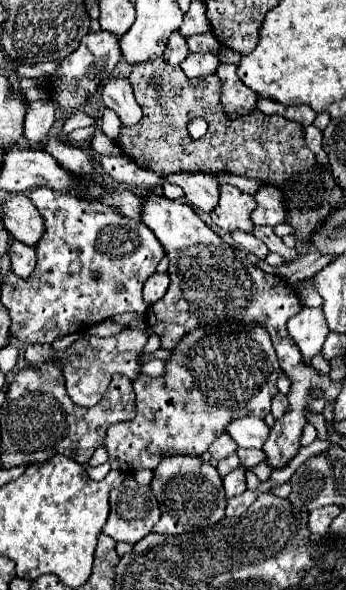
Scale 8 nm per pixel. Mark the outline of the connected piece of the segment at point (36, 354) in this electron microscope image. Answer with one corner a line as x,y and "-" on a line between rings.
123,328
117,336
109,336
109,338
99,338
99,336
91,336
91,334
83,334
75,344
71,344
67,350
57,352
51,348
51,344
29,344
25,350
25,360
33,366
37,362
43,362
47,358
59,358
63,364
63,376
67,380
67,392
71,396
71,400
77,406
89,408
95,406
103,394
107,392
107,384
109,378
117,372
121,372
123,376
135,380
141,372
141,360
137,354
143,352
143,346
147,344
147,332
143,330
129,330

